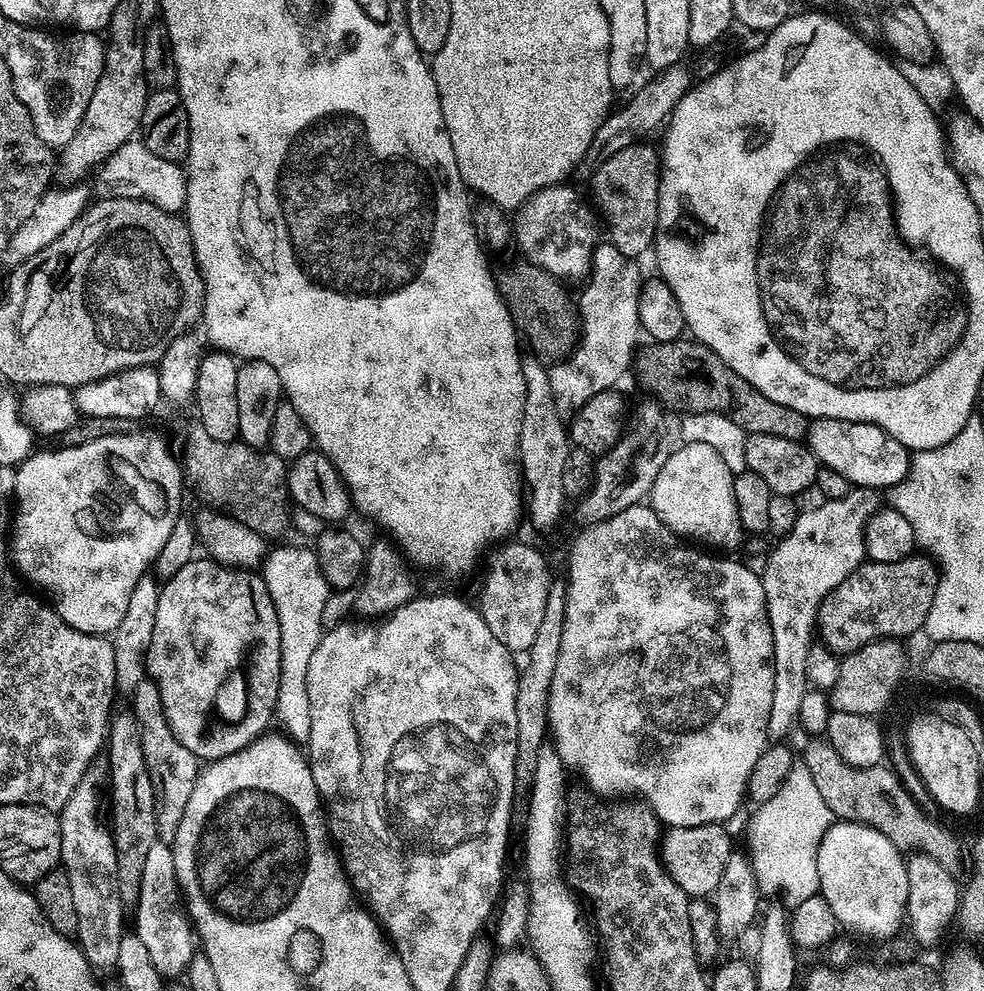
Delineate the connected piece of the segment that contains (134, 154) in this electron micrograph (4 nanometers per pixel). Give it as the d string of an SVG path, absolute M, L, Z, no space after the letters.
M130 139L114 150L111 158L100 165L95 176L97 197L134 198L150 202L167 212L180 214L184 211L188 185L185 169L180 164L166 162L166 158L158 158L158 154L153 154L145 146L143 139Z

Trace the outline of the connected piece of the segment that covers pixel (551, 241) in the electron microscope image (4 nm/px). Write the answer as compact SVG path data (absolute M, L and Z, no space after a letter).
M561 182L558 184L552 184L549 188L539 188L536 193L515 213L516 218L514 216L514 242L516 246L519 245L521 250L524 251L523 259L529 264L533 264L542 270L546 270L549 274L551 274L551 276L555 276L556 279L561 282L569 282L568 280L583 281L592 270L592 259L594 258L594 252L601 243L600 228L596 225L596 218L598 222L598 216L594 211L593 205L591 203L588 205L587 202L575 192L574 189L567 188L568 186L569 185L567 183Z

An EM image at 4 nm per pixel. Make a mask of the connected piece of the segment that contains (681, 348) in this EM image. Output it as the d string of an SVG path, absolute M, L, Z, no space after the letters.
M681 338L661 344L645 343L642 351L635 357L634 376L635 372L641 386L652 395L649 397L669 413L680 412L679 414L689 416L727 414L730 422L734 422L734 426L738 426L746 434L774 434L774 438L798 441L807 437L809 417L798 414L798 410L790 410L790 406L782 406L782 402L773 402L771 398L766 398L762 390L750 386L750 382L746 382L742 374L734 374L734 370L730 370L730 366L726 366L726 362L722 362L722 358L714 354L714 350L710 350L695 338Z

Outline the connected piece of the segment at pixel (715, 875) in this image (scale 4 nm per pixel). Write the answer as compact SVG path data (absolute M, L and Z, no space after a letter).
M703 824L702 826L682 826L668 828L663 833L658 845L660 862L665 872L682 886L682 890L690 898L708 898L718 886L718 878L722 878L722 869L734 851L732 840L728 837L724 824Z

